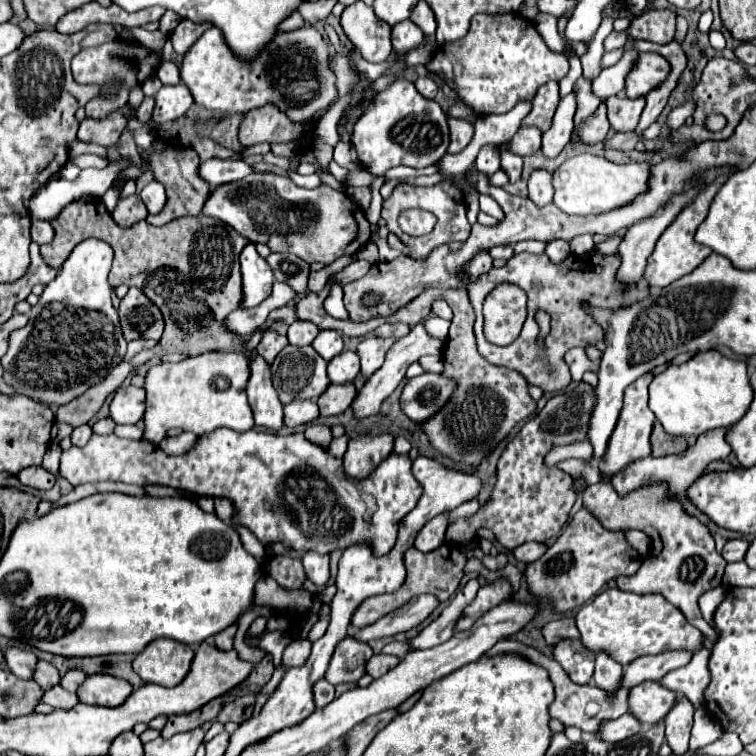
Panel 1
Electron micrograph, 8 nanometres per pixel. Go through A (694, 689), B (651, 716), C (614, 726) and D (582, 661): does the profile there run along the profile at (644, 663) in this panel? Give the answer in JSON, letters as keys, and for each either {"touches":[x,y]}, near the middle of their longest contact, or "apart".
{"A":{"touches":[676,668]},"B":{"touches":[644,681]},"C":"apart","D":"apart"}

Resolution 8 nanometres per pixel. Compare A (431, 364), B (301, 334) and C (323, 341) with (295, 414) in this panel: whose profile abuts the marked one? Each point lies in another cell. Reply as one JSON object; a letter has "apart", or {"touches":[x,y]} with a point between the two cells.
{"A":"apart","B":"apart","C":"apart"}

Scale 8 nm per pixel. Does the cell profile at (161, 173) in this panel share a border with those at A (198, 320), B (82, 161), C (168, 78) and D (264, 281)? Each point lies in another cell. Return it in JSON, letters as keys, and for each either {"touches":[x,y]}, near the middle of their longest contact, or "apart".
{"A":{"touches":[171,220]},"B":"apart","C":"apart","D":"apart"}

